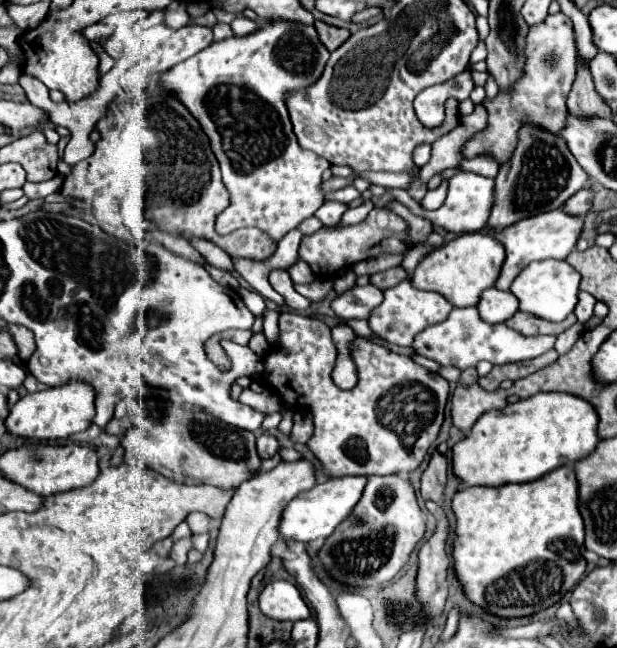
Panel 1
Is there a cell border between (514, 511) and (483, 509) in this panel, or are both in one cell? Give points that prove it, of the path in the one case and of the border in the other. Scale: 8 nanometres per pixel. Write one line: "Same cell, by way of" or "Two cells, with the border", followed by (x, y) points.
Same cell, by way of (497, 519)

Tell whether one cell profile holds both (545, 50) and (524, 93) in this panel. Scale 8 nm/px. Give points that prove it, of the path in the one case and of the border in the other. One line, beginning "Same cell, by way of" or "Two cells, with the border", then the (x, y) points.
Same cell, by way of (540, 68)

